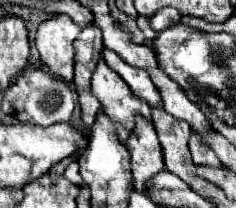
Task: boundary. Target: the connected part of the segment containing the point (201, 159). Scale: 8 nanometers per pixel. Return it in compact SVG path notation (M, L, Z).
M198 135L190 137L190 151L192 151L192 161L196 165L214 165L214 167L220 165L220 159L216 157L216 153L206 143L202 143Z

